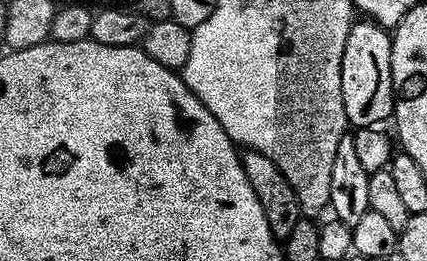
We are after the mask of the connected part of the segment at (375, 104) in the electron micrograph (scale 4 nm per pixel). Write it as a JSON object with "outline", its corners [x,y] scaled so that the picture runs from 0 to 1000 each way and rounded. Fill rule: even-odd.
{"outline":[[[867,77],[824,80],[817,138],[808,153],[808,199],[799,215],[799,383],[808,398],[808,444],[824,487],[888,483],[925,433],[925,341],[916,287],[916,130],[909,103],[885,100]]]}

